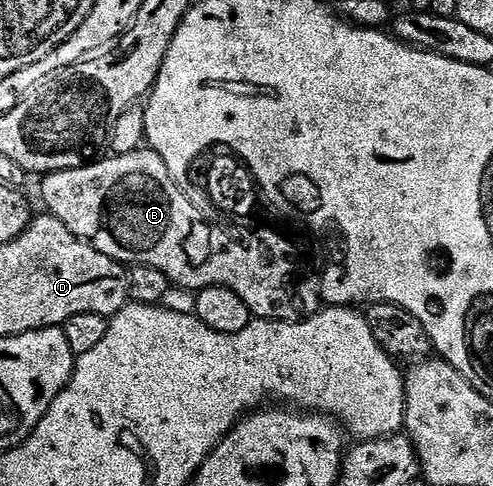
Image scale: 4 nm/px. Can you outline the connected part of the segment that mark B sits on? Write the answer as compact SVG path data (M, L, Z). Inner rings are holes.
M141 150L139 152L131 152L130 154L122 154L121 156L109 155L107 158L101 158L93 163L85 164L82 168L71 168L70 170L62 170L61 172L49 172L41 180L44 181L40 184L40 196L44 199L45 206L48 207L45 209L51 215L56 216L58 222L63 222L80 240L88 241L99 252L106 254L110 258L114 258L122 265L131 266L133 264L141 264L142 266L154 266L154 270L162 270L162 274L166 274L169 285L177 288L199 290L217 284L223 288L234 290L234 294L238 294L238 298L242 298L242 302L246 302L246 306L257 320L285 320L291 324L296 324L299 320L308 320L315 312L319 312L322 307L322 297L317 281L296 280L296 268L292 265L292 260L286 253L275 252L268 244L256 244L253 248L247 248L242 241L235 240L232 237L235 235L229 229L222 228L218 224L209 224L205 220L204 215L190 202L190 198L186 198L186 194L182 194L182 190L176 185L174 178L170 174L170 170L166 170L166 162L162 162L162 158L156 152Z

